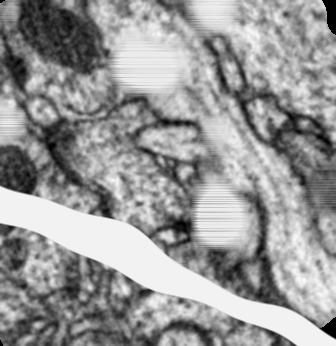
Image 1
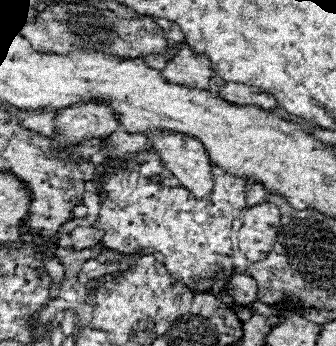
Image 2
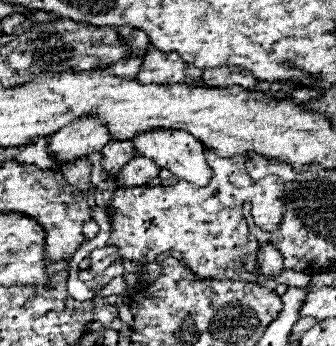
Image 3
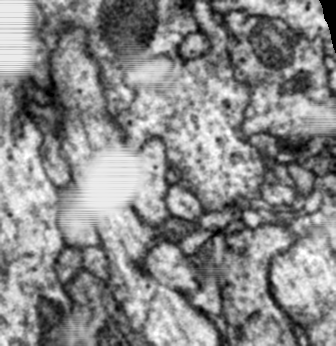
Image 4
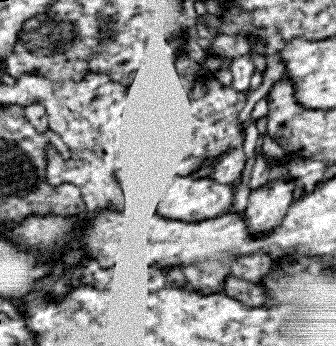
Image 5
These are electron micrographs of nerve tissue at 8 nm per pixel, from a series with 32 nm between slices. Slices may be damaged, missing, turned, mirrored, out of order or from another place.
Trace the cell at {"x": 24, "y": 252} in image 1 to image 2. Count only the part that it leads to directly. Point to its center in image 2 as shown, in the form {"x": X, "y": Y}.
{"x": 164, "y": 324}

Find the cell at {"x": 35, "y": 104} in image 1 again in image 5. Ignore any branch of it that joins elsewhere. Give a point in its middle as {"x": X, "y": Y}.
{"x": 35, "y": 114}

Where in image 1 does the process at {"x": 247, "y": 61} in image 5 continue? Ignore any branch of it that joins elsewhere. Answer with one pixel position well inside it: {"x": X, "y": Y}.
{"x": 120, "y": 287}

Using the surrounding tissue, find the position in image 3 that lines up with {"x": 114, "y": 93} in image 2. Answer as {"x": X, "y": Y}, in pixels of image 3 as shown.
{"x": 95, "y": 110}

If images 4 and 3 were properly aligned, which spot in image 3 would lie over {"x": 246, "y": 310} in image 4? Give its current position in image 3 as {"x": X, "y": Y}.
{"x": 11, "y": 179}

